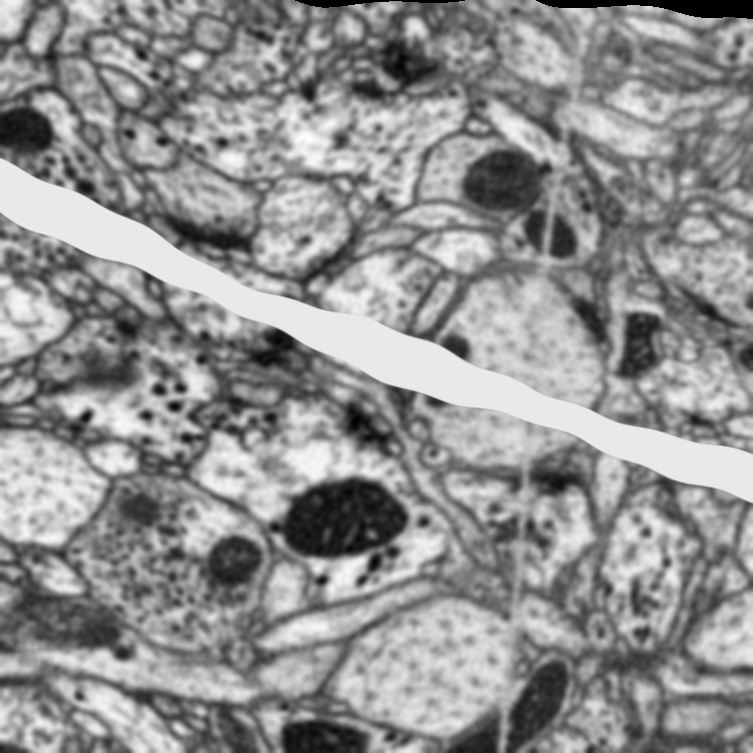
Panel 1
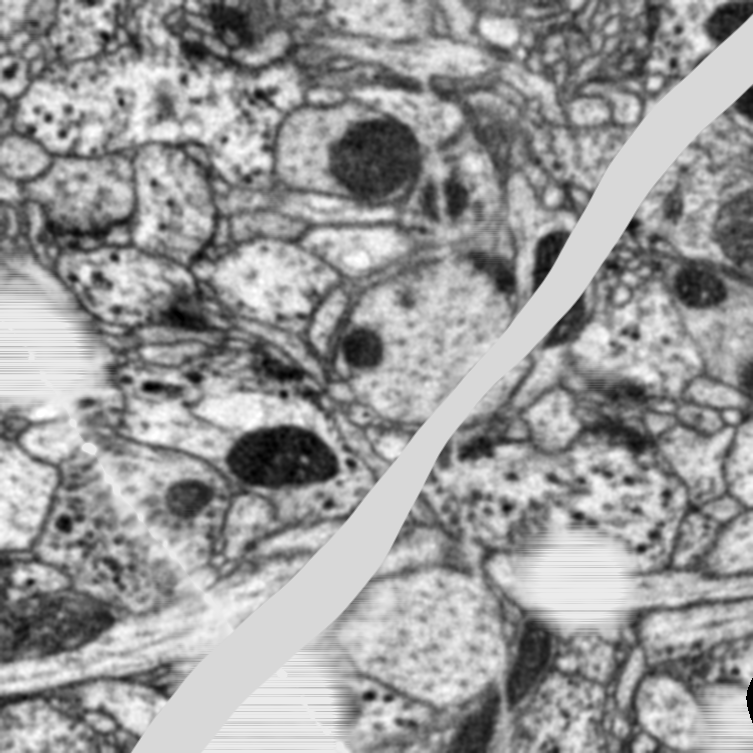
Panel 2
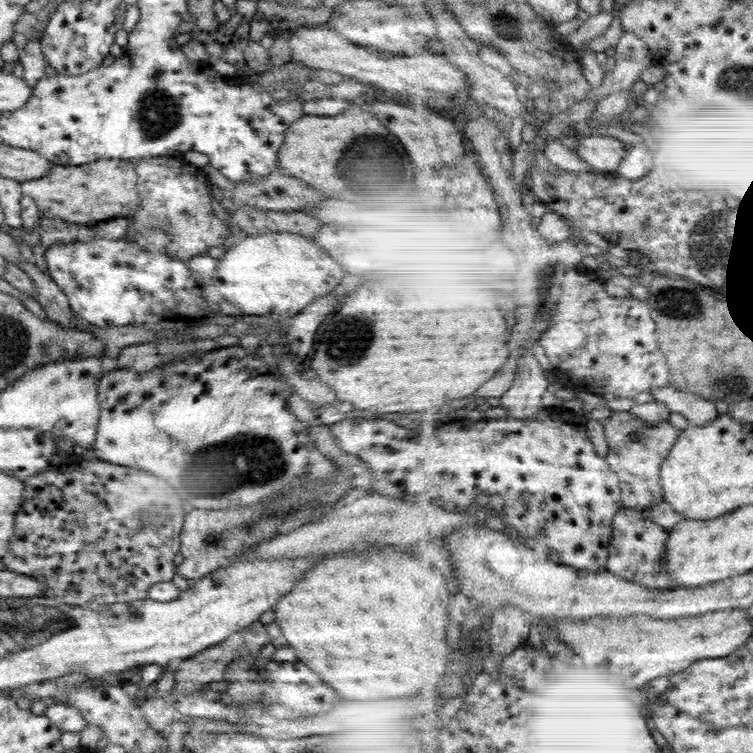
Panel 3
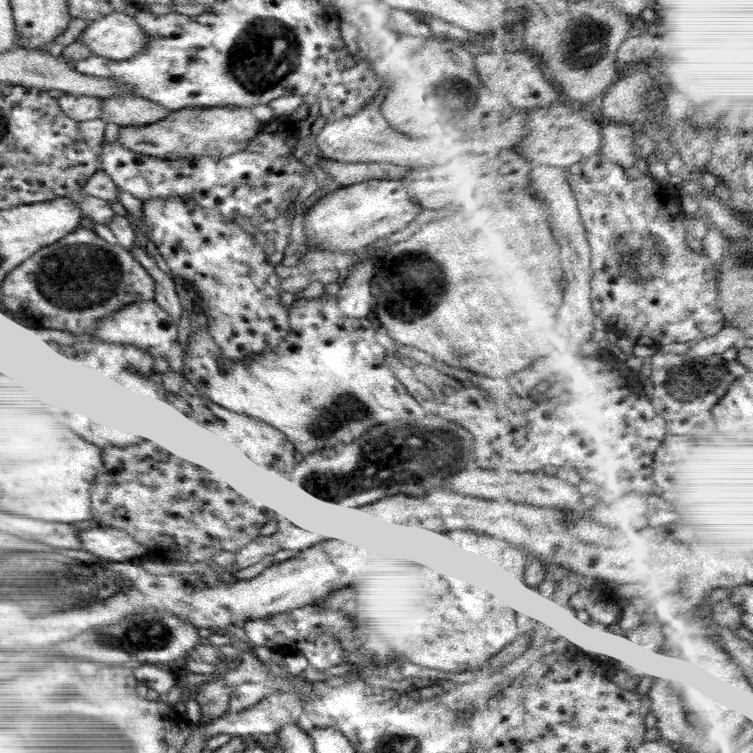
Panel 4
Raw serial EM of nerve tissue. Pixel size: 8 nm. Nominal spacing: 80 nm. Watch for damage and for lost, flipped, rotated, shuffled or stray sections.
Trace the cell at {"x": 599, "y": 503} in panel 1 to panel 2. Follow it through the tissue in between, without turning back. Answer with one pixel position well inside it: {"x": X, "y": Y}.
{"x": 555, "y": 425}

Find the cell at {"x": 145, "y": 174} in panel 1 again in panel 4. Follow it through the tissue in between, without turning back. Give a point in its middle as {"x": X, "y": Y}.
{"x": 191, "y": 133}

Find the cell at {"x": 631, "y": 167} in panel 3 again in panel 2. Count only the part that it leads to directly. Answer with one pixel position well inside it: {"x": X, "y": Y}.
{"x": 625, "y": 107}

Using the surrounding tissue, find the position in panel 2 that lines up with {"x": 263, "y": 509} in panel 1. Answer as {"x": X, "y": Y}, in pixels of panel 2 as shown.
{"x": 201, "y": 449}

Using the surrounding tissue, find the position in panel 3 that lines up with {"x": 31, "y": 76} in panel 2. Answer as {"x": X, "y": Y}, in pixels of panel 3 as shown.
{"x": 21, "y": 92}

